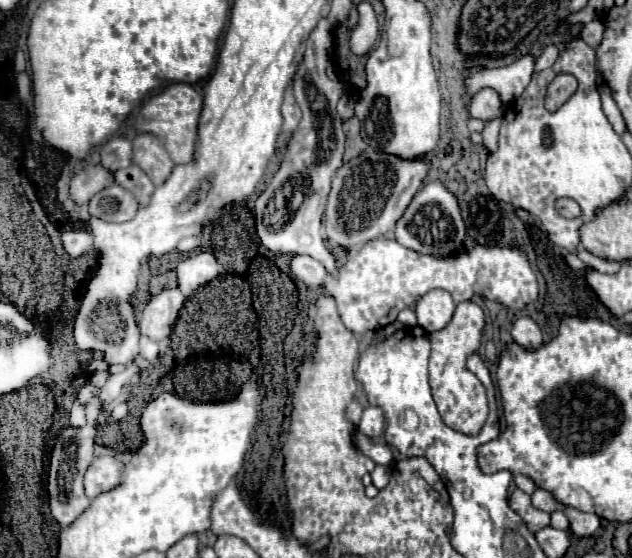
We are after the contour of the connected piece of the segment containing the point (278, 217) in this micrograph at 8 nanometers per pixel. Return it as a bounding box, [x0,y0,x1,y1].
[254,19,344,277]

